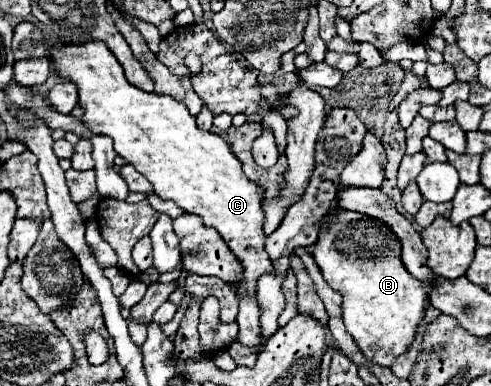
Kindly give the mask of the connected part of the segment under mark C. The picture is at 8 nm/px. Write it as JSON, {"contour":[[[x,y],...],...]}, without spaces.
{"contour":[[[54,44],[52,58],[56,70],[78,86],[80,106],[84,108],[82,120],[86,126],[96,134],[110,136],[114,140],[116,154],[144,174],[160,198],[170,198],[184,212],[198,214],[204,224],[214,228],[226,246],[230,246],[230,252],[234,252],[244,268],[242,280],[234,286],[240,304],[236,320],[240,326],[238,340],[250,348],[258,346],[262,340],[256,282],[260,274],[266,274],[272,268],[270,258],[264,252],[266,236],[262,232],[262,200],[266,190],[246,178],[240,160],[222,136],[204,132],[196,126],[196,120],[186,106],[170,96],[158,96],[132,86],[106,44]]]}

